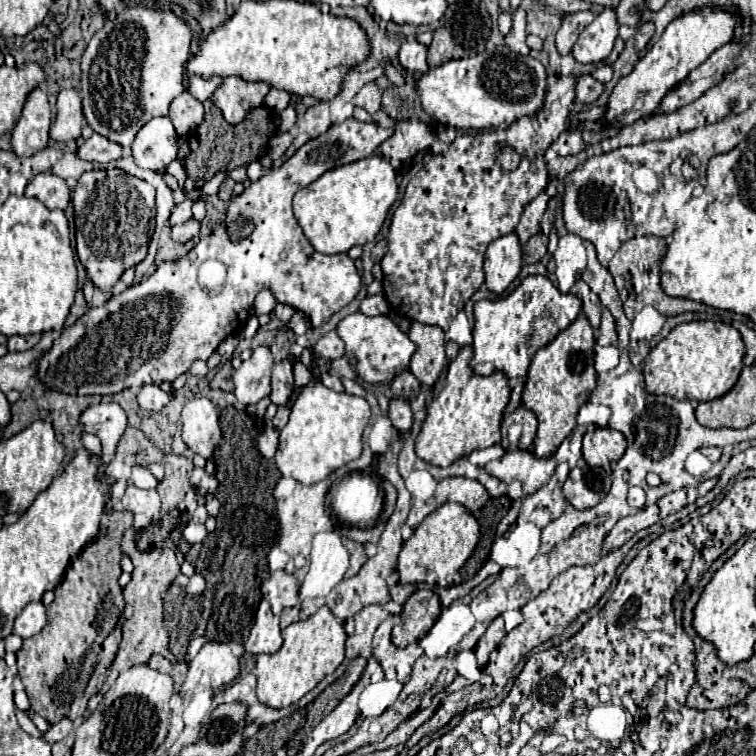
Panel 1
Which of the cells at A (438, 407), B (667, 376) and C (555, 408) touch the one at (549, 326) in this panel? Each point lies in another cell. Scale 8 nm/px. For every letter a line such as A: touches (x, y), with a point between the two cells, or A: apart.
A: touches (480, 373)
B: apart
C: touches (550, 341)

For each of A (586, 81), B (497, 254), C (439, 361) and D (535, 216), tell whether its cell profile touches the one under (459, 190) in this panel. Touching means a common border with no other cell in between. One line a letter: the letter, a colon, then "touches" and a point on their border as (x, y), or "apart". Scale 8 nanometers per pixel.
A: touches (574, 91)
B: touches (485, 252)
C: touches (428, 324)
D: touches (525, 207)

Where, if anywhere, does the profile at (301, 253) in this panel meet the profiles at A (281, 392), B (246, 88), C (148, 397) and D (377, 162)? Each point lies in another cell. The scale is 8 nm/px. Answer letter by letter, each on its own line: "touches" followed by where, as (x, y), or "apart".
A: apart
B: apart
C: touches (147, 383)
D: touches (308, 185)

